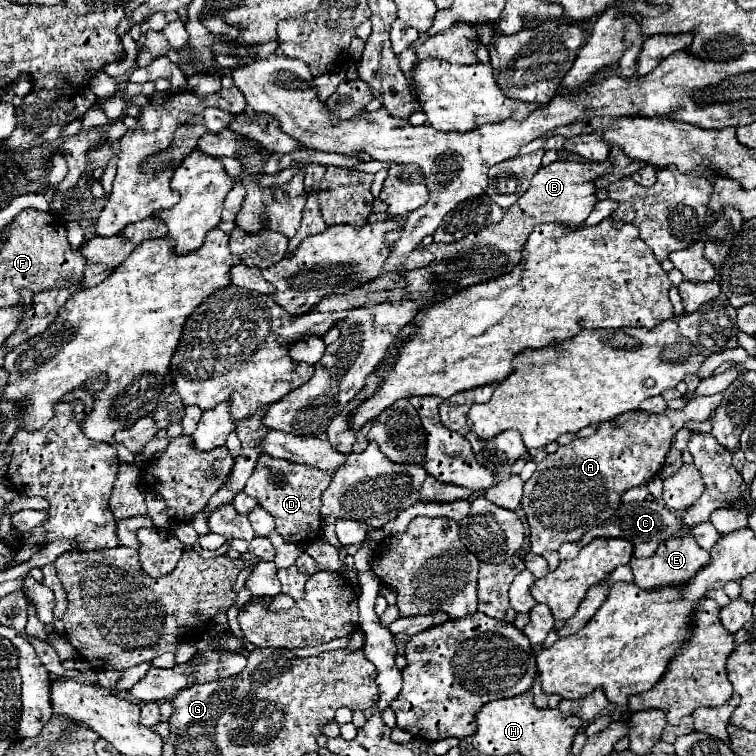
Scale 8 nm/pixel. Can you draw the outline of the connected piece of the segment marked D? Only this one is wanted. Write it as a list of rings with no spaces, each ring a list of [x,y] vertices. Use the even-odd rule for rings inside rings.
[[[260,455],[258,465],[244,487],[244,493],[256,497],[258,503],[276,519],[276,533],[284,541],[306,545],[320,539],[322,535],[320,495],[326,491],[330,481],[332,479],[328,479],[324,471],[314,471],[314,467],[288,463],[284,459],[274,459],[270,455]]]

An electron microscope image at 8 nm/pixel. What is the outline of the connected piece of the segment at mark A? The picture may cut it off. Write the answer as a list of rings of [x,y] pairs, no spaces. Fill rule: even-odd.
[[[717,393],[712,397],[696,397],[688,401],[686,407],[680,411],[666,409],[664,413],[658,413],[658,415],[646,413],[646,411],[628,411],[628,413],[618,415],[616,419],[600,423],[594,435],[586,439],[576,437],[572,443],[548,455],[542,463],[538,463],[530,481],[524,483],[522,507],[526,511],[528,525],[530,525],[530,551],[536,555],[542,555],[544,549],[558,551],[562,543],[576,543],[586,531],[606,523],[616,511],[616,507],[620,507],[620,495],[624,491],[628,491],[630,487],[648,483],[658,473],[658,469],[664,465],[666,453],[670,451],[672,437],[688,421],[706,421],[710,413],[720,405],[722,399],[722,393]]]

